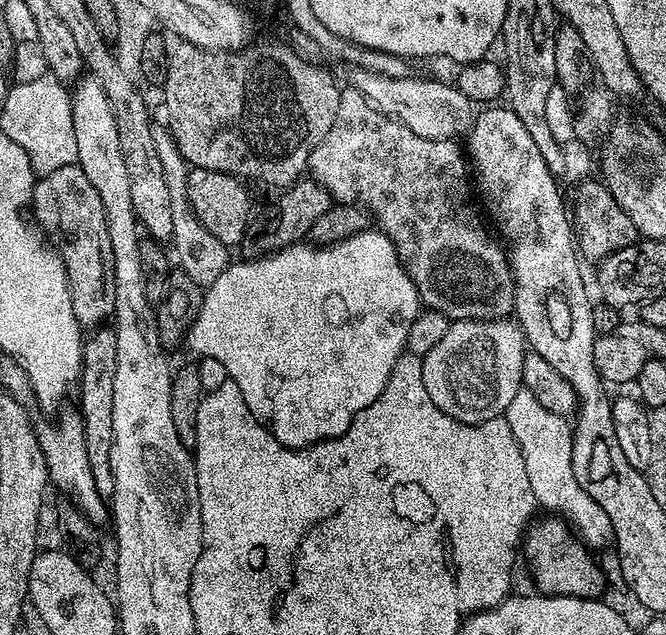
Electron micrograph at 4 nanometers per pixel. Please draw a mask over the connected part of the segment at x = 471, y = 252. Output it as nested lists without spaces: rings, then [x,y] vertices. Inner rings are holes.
[[[348,86],[340,93],[338,114],[334,114],[334,122],[330,125],[330,131],[326,133],[326,138],[322,138],[322,142],[318,142],[318,146],[314,146],[314,150],[310,154],[307,171],[310,173],[311,179],[317,180],[332,195],[335,203],[357,204],[359,208],[364,208],[374,217],[375,227],[387,234],[390,242],[396,248],[396,253],[400,255],[404,268],[416,284],[420,301],[425,309],[440,312],[447,316],[449,321],[502,320],[511,317],[516,307],[516,283],[512,280],[510,256],[505,249],[504,252],[500,249],[501,241],[495,235],[492,237],[488,233],[488,228],[484,225],[479,210],[476,209],[477,201],[474,199],[474,188],[470,183],[470,164],[461,145],[460,148],[458,145],[456,140],[431,140],[414,134],[414,130],[402,126],[396,120],[391,120],[384,112],[379,112],[357,88]]]

